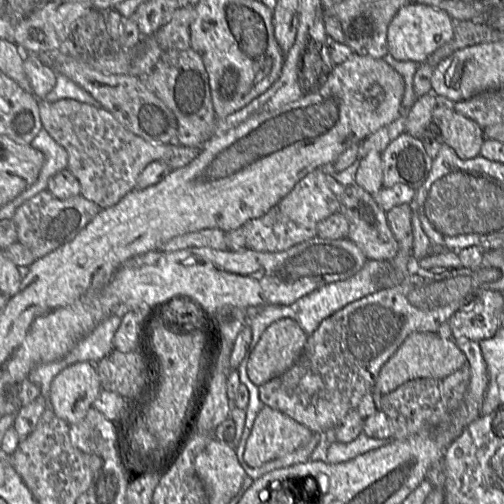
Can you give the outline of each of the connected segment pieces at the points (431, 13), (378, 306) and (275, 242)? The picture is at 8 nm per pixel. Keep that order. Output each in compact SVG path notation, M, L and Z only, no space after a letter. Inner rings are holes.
M410 3L395 14L387 30L389 54L398 61L423 63L438 48L449 42L454 35L455 21L443 10Z
M410 273L404 280L403 282L401 282L399 285L394 286L394 287L390 287L390 288L385 288L385 289L380 289L370 295L367 295L359 300L356 300L352 303L347 304L346 306L344 306L342 309L338 310L337 312L335 312L334 314L330 315L329 317L325 318L324 320L322 320L322 322L319 324L319 326L317 327L317 329L307 337L307 341L306 344L304 346L304 349L301 353L301 355L299 356L299 358L297 359L297 361L287 370L285 371L283 374L281 374L280 376L277 376L271 380L269 380L268 382L258 386L258 390L259 390L259 398L262 401L262 403L266 406L269 406L270 408L276 409L278 411L283 412L284 414L286 414L287 416L289 416L290 418L292 418L293 420L295 420L296 422L304 425L305 427L307 427L308 429L310 429L313 433L324 433L324 432L332 432L337 426L338 424L343 420L343 418L346 416L346 414L350 411L350 410L355 410L357 408L357 406L359 405L361 399L363 398L363 396L373 387L375 387L375 382L376 379L378 377L378 374L380 372L381 367L388 361L388 359L397 351L397 349L400 347L400 345L404 342L404 340L412 333L414 332L428 332L428 333L436 333L438 328L440 327L441 324L447 322L449 320L449 318L456 312L458 311L463 305L465 305L470 298L465 298L465 299L461 299L459 301L455 301L453 303L450 303L446 306L443 307L439 307L433 310L428 310L428 311L423 311L420 310L414 306L412 306L406 296L414 289L419 288L419 287L423 287L427 284L429 284L432 281L438 281L438 280L431 280L429 278L425 278L424 276L421 276L419 273Z
M320 168L303 177L293 189L262 217L249 220L242 228L247 248L255 251L280 252L317 236L317 224L339 211L344 191L334 177Z

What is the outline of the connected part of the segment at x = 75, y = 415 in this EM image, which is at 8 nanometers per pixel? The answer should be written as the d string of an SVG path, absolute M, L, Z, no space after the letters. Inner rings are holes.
M76 362L52 380L49 404L55 415L69 425L81 421L101 390L94 363Z

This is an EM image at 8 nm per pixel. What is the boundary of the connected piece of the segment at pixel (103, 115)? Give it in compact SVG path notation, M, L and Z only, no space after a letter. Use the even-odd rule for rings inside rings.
M73 99L39 100L39 114L43 129L67 151L67 168L80 183L80 195L102 209L114 206L135 189L138 176L149 163L163 161L176 170L188 165L200 152L180 144L147 142L128 131L104 108Z

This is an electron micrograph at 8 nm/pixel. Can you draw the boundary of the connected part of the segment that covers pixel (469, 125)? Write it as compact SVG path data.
M453 110L446 112L434 124L438 127L441 142L450 146L460 159L472 159L480 155L486 137L483 128L476 122Z

